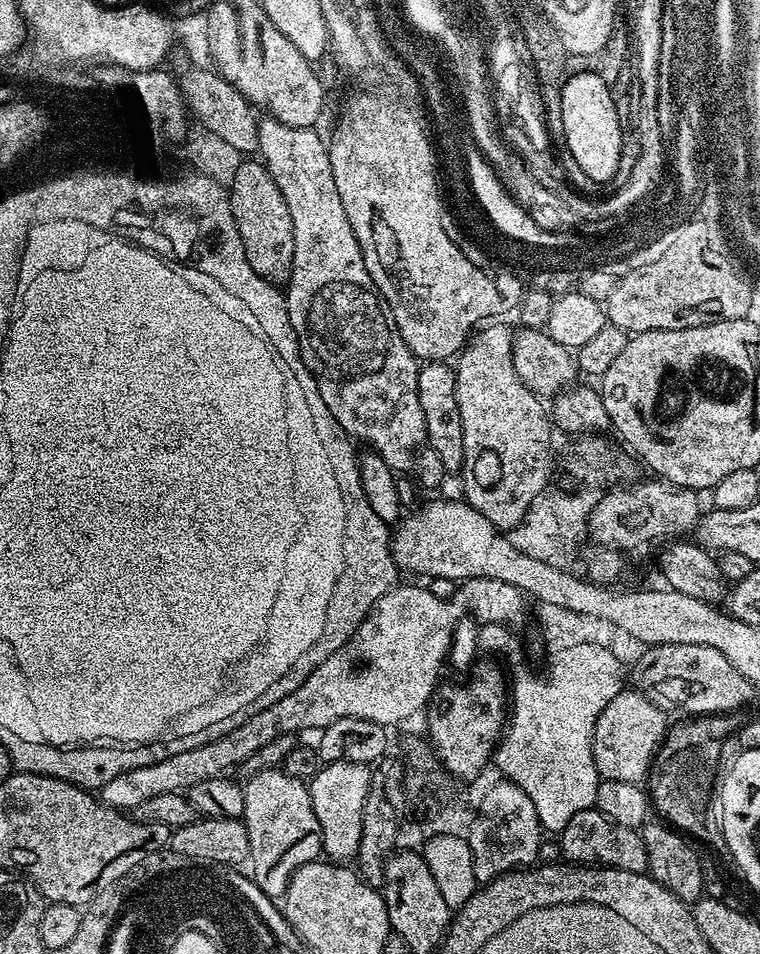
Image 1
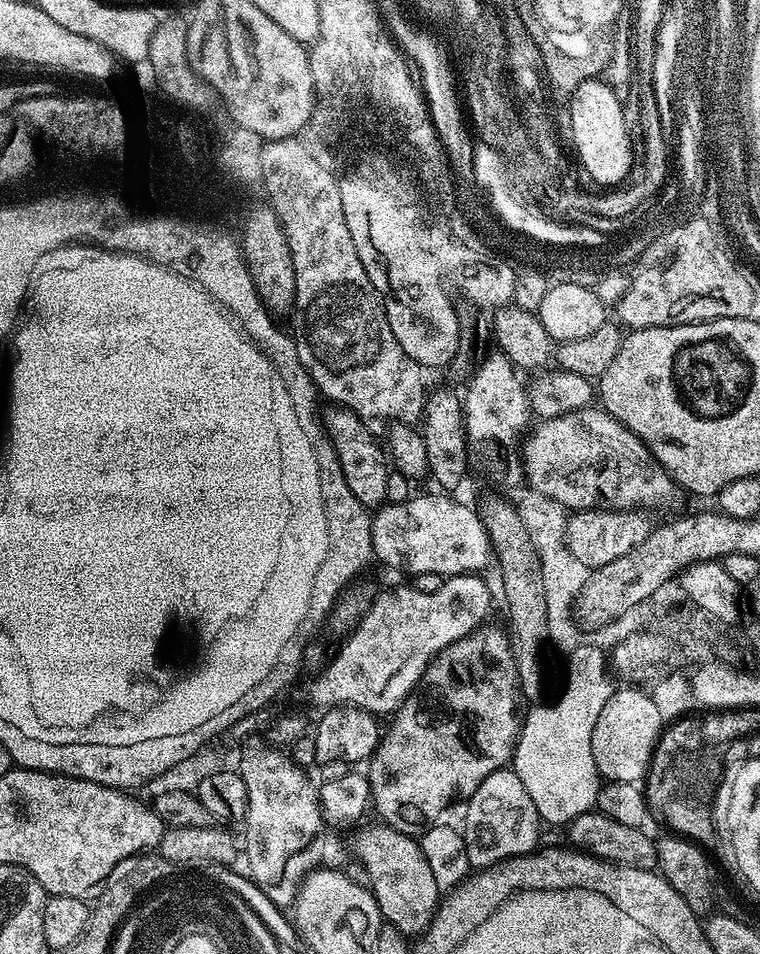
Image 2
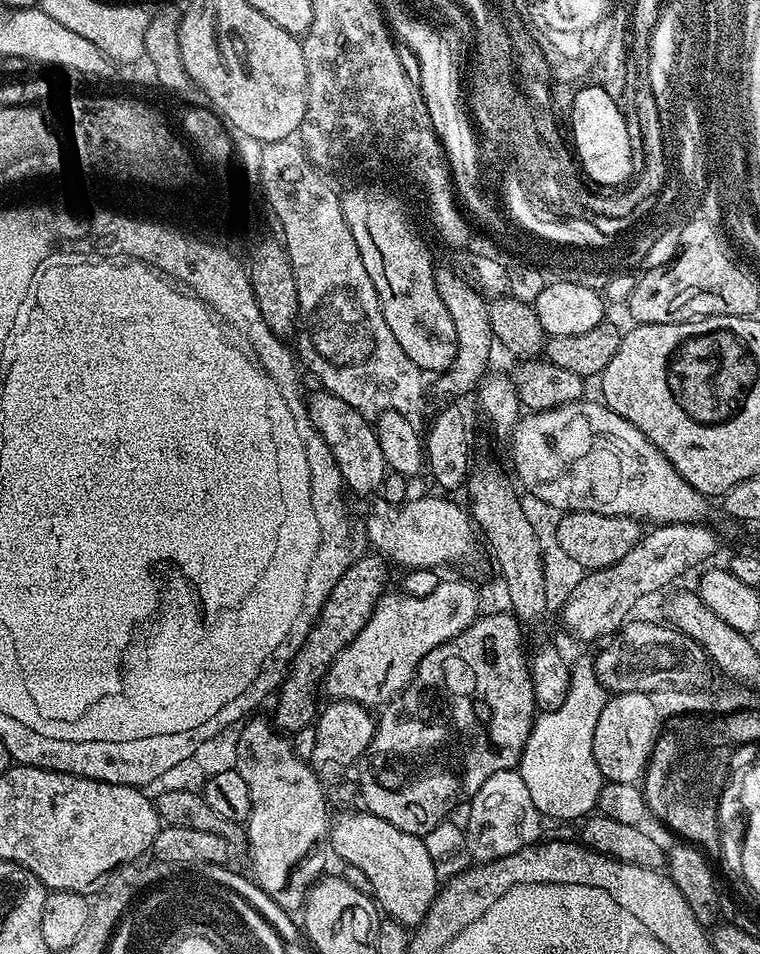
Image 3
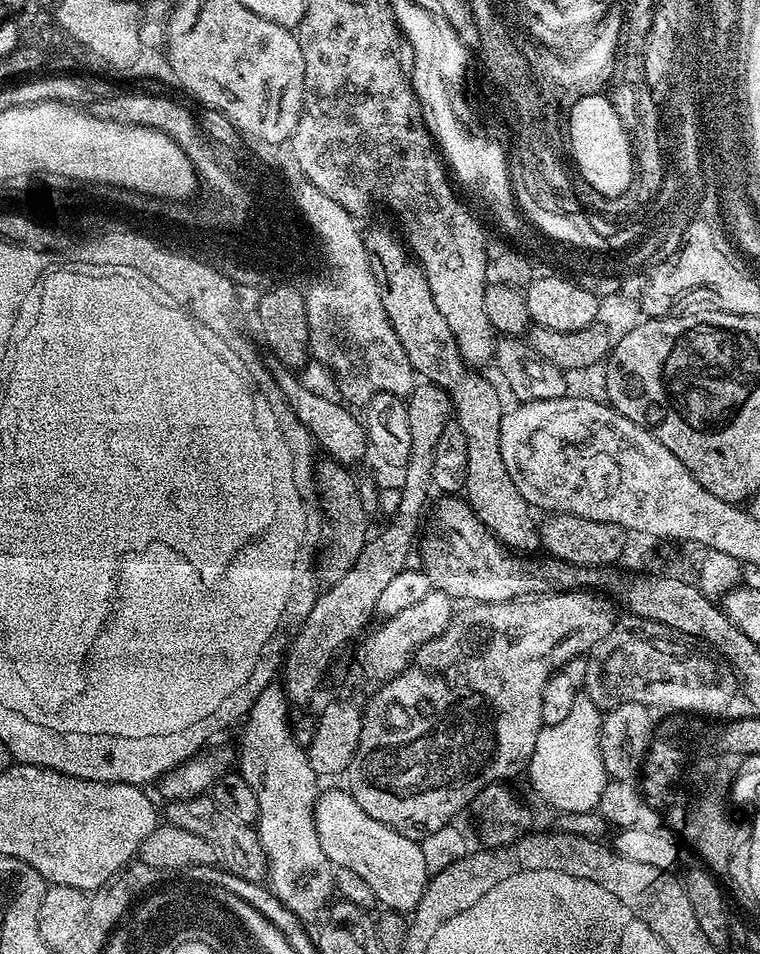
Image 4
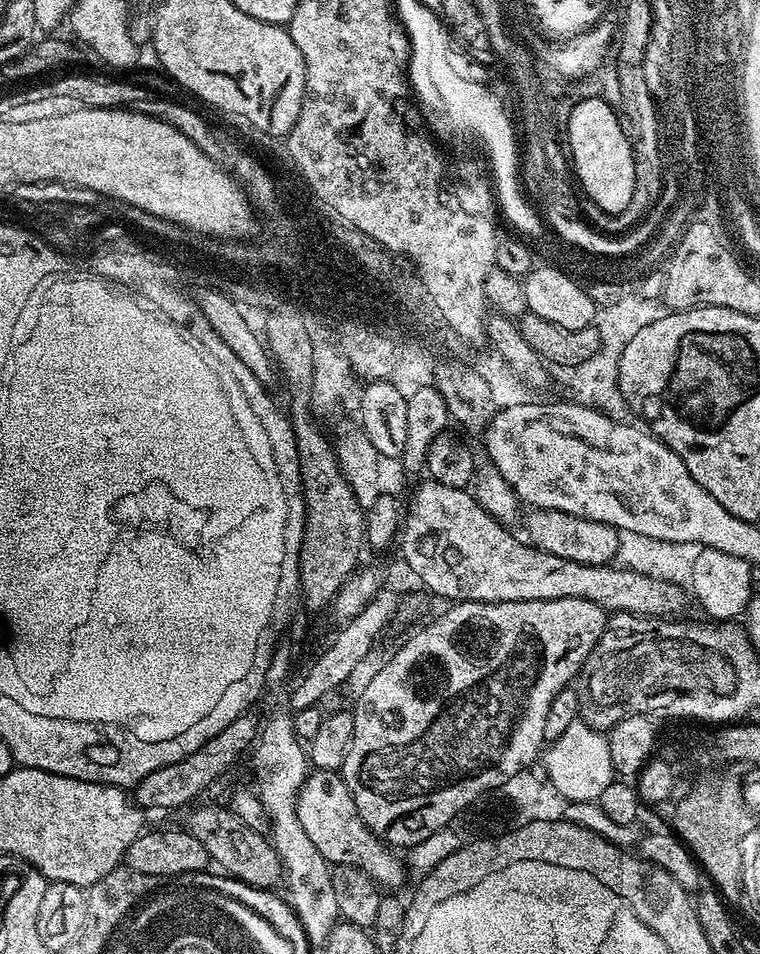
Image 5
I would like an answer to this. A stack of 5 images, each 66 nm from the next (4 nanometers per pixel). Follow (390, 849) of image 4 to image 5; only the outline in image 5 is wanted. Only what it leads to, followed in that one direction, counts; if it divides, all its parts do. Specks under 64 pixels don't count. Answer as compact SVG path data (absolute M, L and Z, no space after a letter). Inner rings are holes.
M309 771L304 785L296 796L296 814L307 837L314 842L318 853L329 865L349 864L360 868L371 876L377 885L389 884L389 889L404 880L404 872L396 860L384 860L385 845L381 837L375 836L362 822L356 807L348 781L340 772Z

